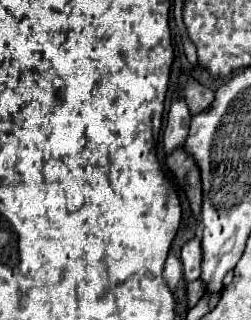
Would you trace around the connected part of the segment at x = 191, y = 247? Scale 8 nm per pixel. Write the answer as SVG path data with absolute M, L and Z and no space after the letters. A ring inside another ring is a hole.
M190 239L182 247L182 265L184 265L184 279L186 279L186 283L196 281L200 277L200 259L202 259L200 241L198 239Z

